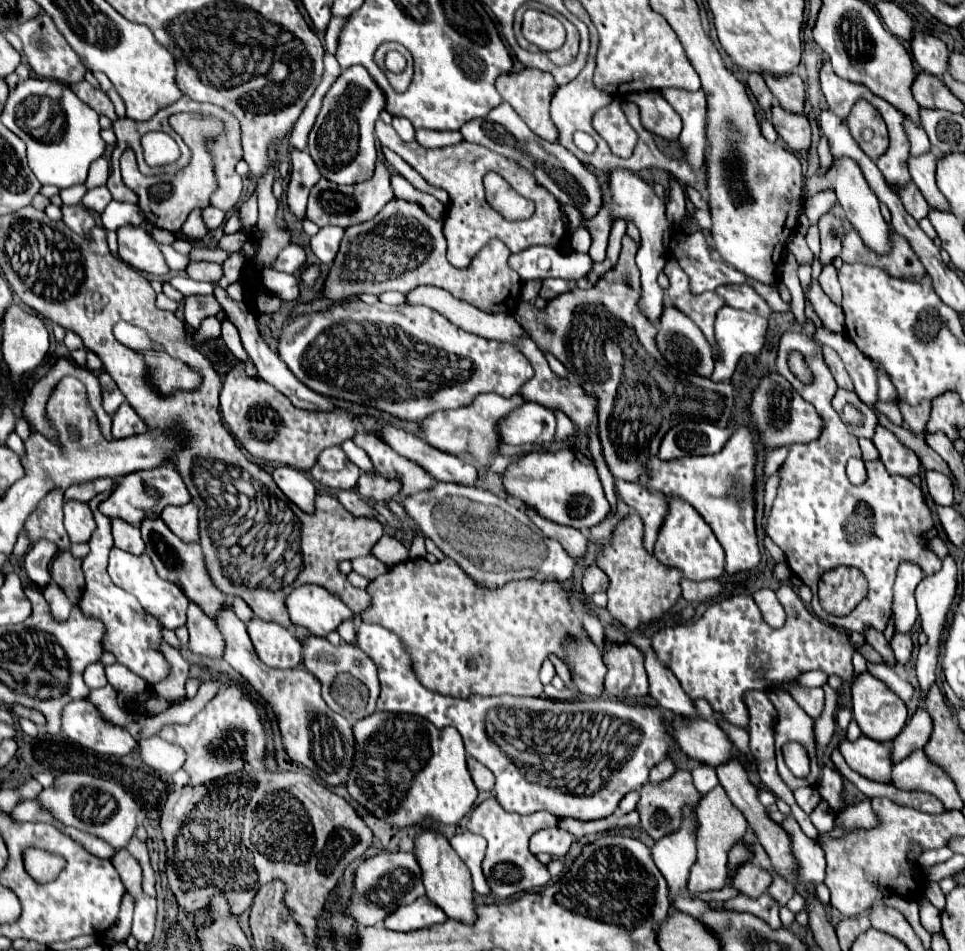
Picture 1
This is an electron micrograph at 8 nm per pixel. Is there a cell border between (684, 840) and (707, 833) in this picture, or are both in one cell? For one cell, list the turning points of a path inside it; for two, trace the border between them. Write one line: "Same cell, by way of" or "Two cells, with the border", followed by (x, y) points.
Two cells, with the border (687, 893), (686, 885), (690, 869), (694, 866), (697, 859), (696, 830), (699, 823), (695, 810)

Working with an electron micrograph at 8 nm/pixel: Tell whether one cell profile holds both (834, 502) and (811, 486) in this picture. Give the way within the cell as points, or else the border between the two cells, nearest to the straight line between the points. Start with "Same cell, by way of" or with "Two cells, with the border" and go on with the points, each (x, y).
Same cell, by way of (816, 495)

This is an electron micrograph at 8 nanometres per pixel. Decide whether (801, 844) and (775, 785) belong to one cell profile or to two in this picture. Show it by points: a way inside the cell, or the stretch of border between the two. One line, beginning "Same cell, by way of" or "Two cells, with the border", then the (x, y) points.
Two cells, with the border (779, 798), (790, 806), (792, 815), (798, 822), (798, 825), (800, 825), (800, 829), (810, 839), (817, 840)

